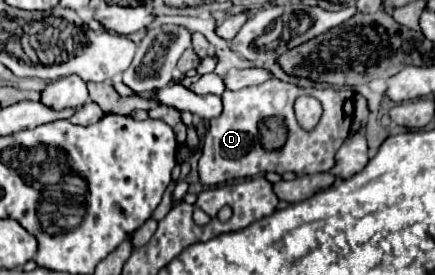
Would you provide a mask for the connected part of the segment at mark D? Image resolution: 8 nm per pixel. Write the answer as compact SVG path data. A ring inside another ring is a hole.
M269 79L255 87L243 87L239 91L225 91L223 113L209 121L209 129L203 137L203 149L199 159L199 177L203 185L219 185L231 179L245 179L263 173L321 173L331 171L335 167L335 151L341 147L345 137L353 125L353 89L335 89L335 87L309 87L301 89L293 83L285 83L279 79ZM299 95L313 95L323 105L323 117L313 131L303 131L293 113L293 103ZM263 117L283 117L287 121L287 129L291 129L291 137L287 137L287 145L283 149L275 149L275 153L267 153L255 137L259 137L259 121Z

